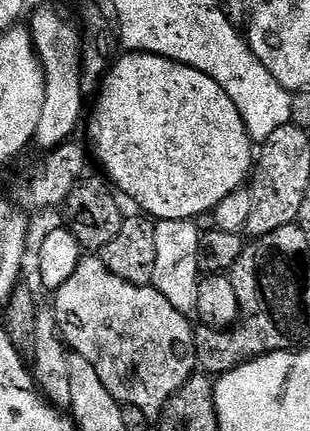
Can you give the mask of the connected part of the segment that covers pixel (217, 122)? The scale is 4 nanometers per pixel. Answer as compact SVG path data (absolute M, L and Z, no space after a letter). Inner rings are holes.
M127 52L123 54L123 57L121 56L112 63L107 77L99 85L99 91L94 97L94 100L96 99L95 109L92 110L91 121L87 124L87 132L91 135L92 145L90 144L90 147L93 149L94 159L96 156L100 166L107 171L105 173L106 179L124 197L127 195L139 207L136 209L140 213L146 214L156 221L165 219L194 221L195 216L204 214L205 211L214 212L218 204L225 202L225 198L229 198L229 194L233 194L248 183L253 167L253 141L247 132L241 114L237 114L237 106L233 106L233 98L229 98L229 94L225 94L225 90L221 90L221 86L217 86L217 82L213 82L213 78L209 78L209 74L201 74L201 70L193 70L181 62L173 62L169 58L148 52Z

